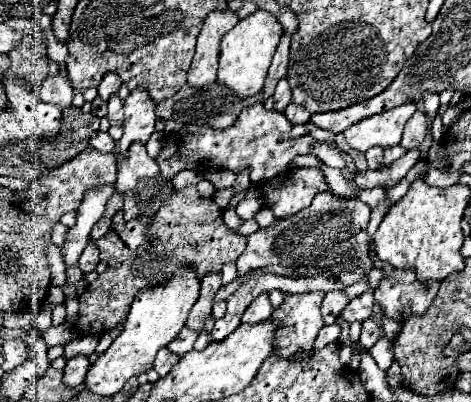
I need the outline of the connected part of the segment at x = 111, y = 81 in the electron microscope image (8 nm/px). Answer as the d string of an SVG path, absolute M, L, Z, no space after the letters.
M108 72L108 74L104 76L104 80L100 82L100 86L98 86L100 98L102 98L102 100L108 100L112 94L118 92L120 84L122 84L122 80L118 78L118 74L116 74L116 72Z

